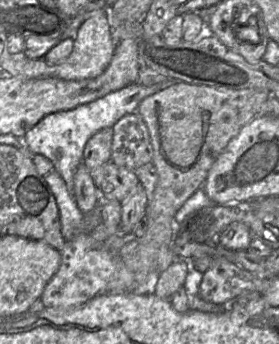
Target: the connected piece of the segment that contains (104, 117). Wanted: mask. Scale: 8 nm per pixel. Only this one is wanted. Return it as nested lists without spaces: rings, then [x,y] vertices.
[[[167,80],[151,86],[134,83],[74,109],[51,113],[26,133],[22,139],[24,145],[32,156],[38,154],[49,159],[54,165],[54,170],[65,181],[68,191],[74,195],[74,175],[83,161],[83,151],[89,139],[104,128],[112,128],[125,115],[136,112],[143,99],[173,82],[176,81]]]

